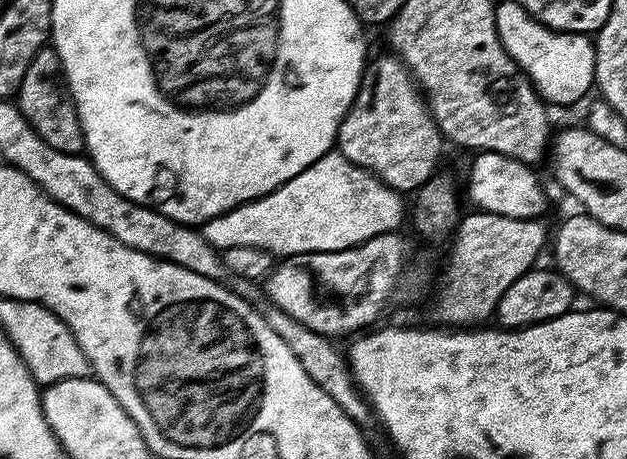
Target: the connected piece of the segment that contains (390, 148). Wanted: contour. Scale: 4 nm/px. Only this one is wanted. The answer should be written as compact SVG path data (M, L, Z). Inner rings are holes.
M397 55L391 57L378 57L367 64L366 70L362 72L362 82L358 88L356 99L352 107L344 115L340 123L338 140L336 142L337 152L344 155L353 165L361 169L367 169L375 177L385 183L388 187L397 189L403 195L413 194L422 188L425 181L435 176L438 160L442 157L442 145L444 138L434 122L434 117L426 104L426 98L422 96L419 88L410 75L410 70L402 63L402 58Z

